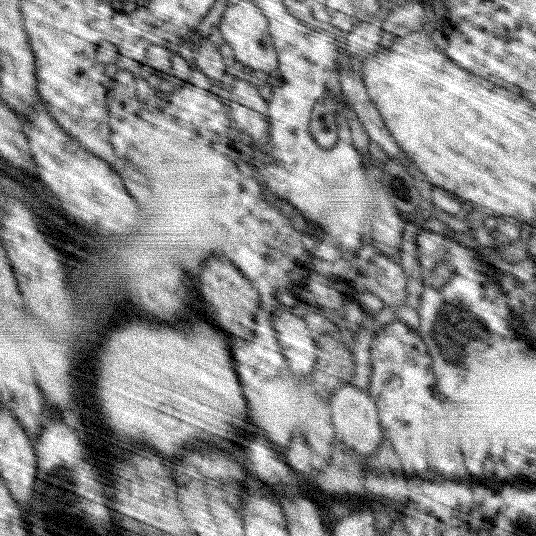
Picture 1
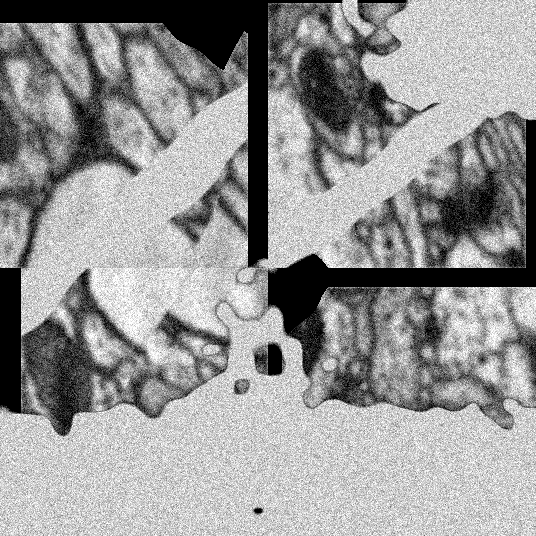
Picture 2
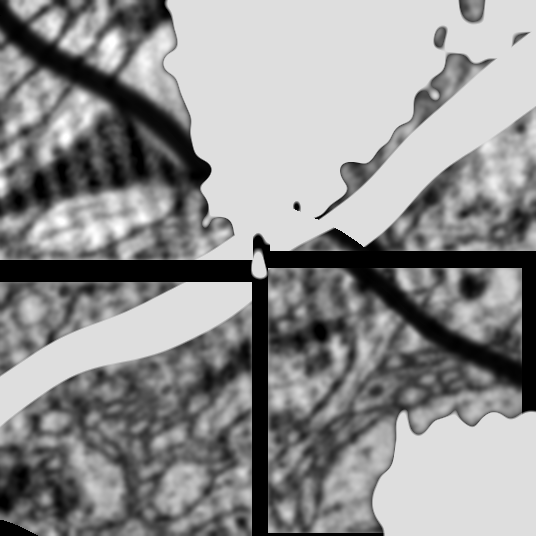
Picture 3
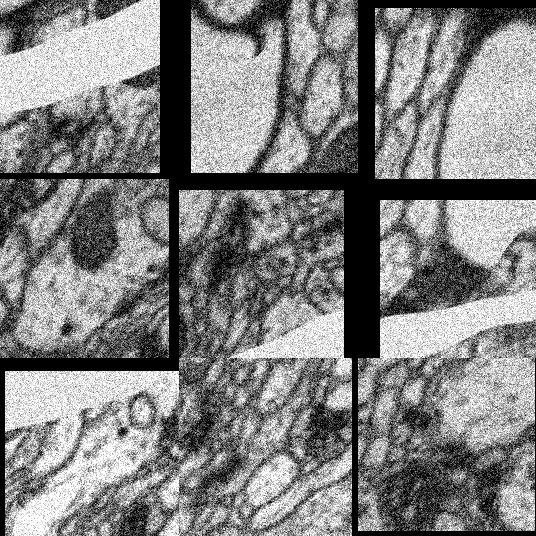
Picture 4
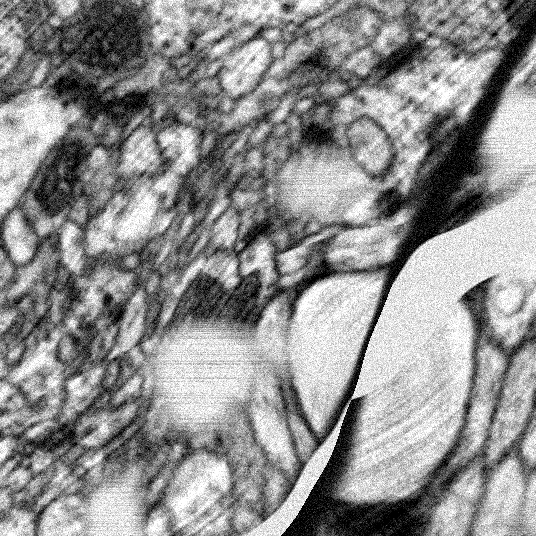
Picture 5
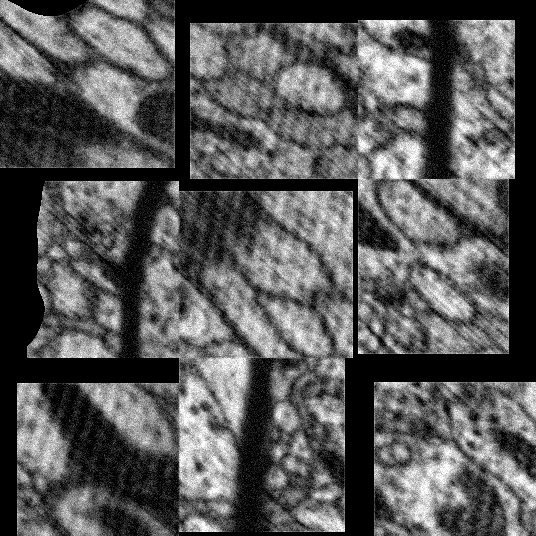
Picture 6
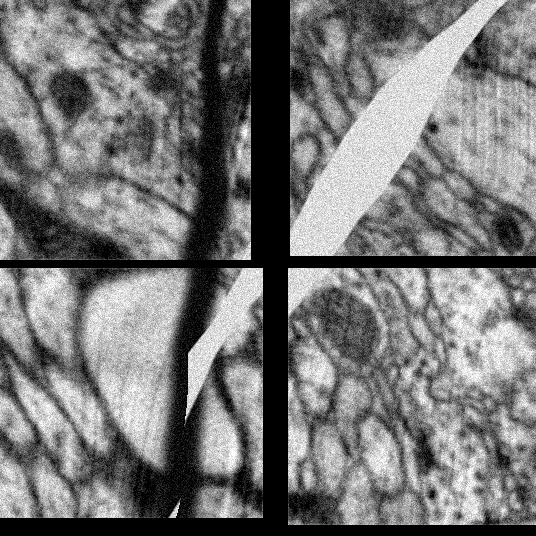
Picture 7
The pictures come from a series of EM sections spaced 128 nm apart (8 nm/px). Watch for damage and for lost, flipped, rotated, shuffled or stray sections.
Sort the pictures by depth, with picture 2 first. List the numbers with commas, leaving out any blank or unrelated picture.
2, 5, 4, 7, 3, 1, 6

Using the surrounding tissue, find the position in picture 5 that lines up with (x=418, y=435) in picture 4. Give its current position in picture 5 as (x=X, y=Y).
(x=105, y=97)

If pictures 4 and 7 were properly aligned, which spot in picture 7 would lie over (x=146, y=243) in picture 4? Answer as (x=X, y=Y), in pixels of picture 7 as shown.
(x=126, y=103)

